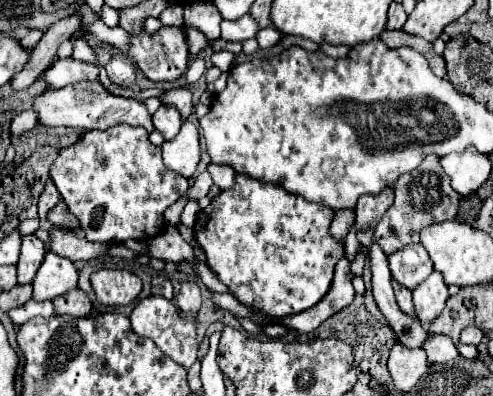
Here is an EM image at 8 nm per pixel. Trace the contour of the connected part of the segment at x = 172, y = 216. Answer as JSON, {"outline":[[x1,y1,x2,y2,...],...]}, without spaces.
{"outline":[[178,200,176,204,172,204,168,210,166,210,166,216,164,216,164,220,166,220,166,224,170,224,170,226,176,226,178,222,180,222,180,214,182,214,182,208,184,208,184,204,186,204,186,200]]}

